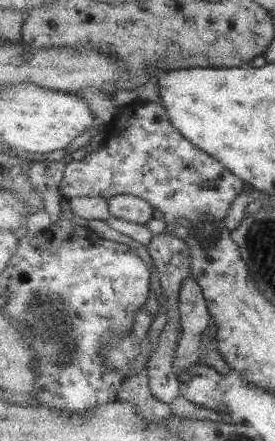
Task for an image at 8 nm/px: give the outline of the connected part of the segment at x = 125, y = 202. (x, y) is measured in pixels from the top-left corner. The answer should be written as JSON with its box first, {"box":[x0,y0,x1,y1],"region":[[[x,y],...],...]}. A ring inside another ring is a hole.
{"box":[108,195,156,224],"region":[[[115,195],[110,197],[108,202],[109,211],[113,216],[138,224],[151,221],[156,210],[152,203],[136,195]]]}

